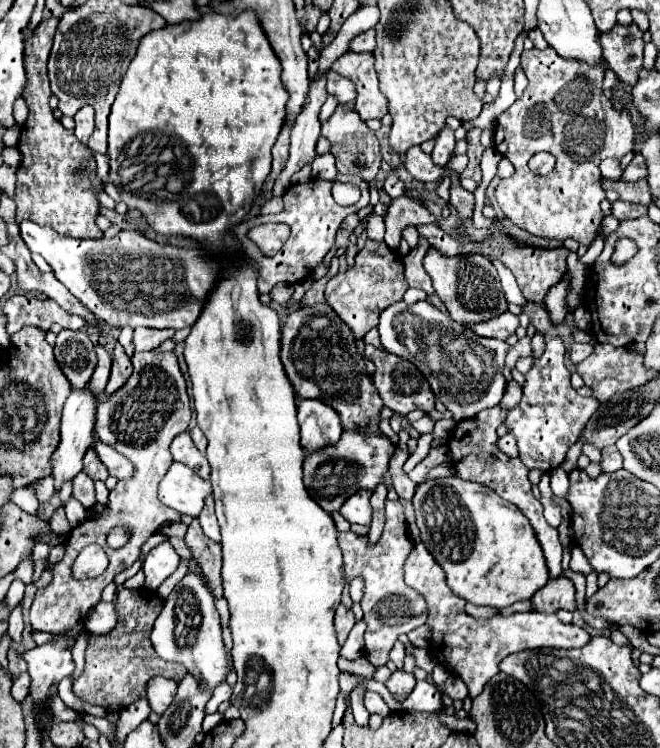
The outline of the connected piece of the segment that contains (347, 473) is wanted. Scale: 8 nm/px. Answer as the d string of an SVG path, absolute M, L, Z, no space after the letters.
M361 428L357 432L343 432L341 440L329 448L319 452L305 454L303 474L305 474L305 488L309 496L327 512L339 510L341 504L353 496L359 488L373 490L387 472L389 458L393 456L395 446L389 438L375 436L369 430Z

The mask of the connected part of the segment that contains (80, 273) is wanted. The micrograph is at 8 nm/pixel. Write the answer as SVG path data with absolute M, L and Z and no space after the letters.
M21 222L19 228L21 228L21 238L25 240L27 248L29 248L33 254L41 254L41 256L51 264L55 276L69 288L69 292L71 292L79 302L83 302L97 318L101 318L101 320L105 320L107 324L117 326L117 328L123 328L123 326L131 326L131 328L133 328L133 322L145 322L145 326L149 326L149 328L173 328L173 330L191 326L191 322L195 322L197 316L199 316L201 310L203 310L203 304L205 304L207 294L209 294L209 288L213 288L213 282L217 280L217 270L219 270L219 266L217 266L217 264L211 260L211 256L205 254L201 248L195 248L195 246L177 248L177 246L169 246L169 244L167 244L167 246L161 246L161 244L157 244L157 242L145 238L145 236L139 234L137 230L121 230L121 232L119 232L115 238L111 238L111 240L107 240L107 238L99 238L99 240L75 240L75 238L69 238L69 236L63 236L63 234L55 232L55 230L49 228L49 226L39 226L39 224L35 224L35 222Z

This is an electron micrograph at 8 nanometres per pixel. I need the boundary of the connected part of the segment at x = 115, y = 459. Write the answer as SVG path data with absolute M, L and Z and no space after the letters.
M95 442L95 450L97 450L101 462L107 466L111 476L115 476L117 480L125 480L125 478L133 476L133 464L129 464L129 460L125 460L125 456L121 456L117 450L113 450L101 442Z

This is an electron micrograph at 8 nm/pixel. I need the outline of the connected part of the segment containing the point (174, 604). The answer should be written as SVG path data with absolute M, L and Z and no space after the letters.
M187 574L165 600L165 606L159 618L155 620L151 642L155 652L163 660L183 664L187 672L193 674L201 690L213 692L219 684L225 682L231 670L231 658L227 654L227 648L221 636L219 612L213 604L211 594L195 574Z

